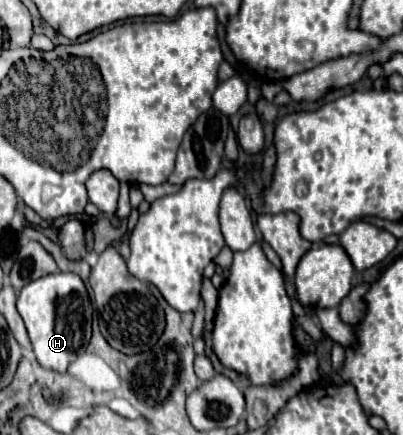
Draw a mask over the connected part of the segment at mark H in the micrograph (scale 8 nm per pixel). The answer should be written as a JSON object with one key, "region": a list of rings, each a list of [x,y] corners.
{"region":[[[62,271],[44,275],[22,287],[16,307],[28,329],[38,363],[46,369],[66,373],[66,367],[78,357],[78,351],[84,345],[84,337],[92,335],[92,303],[82,279],[76,273]]]}

